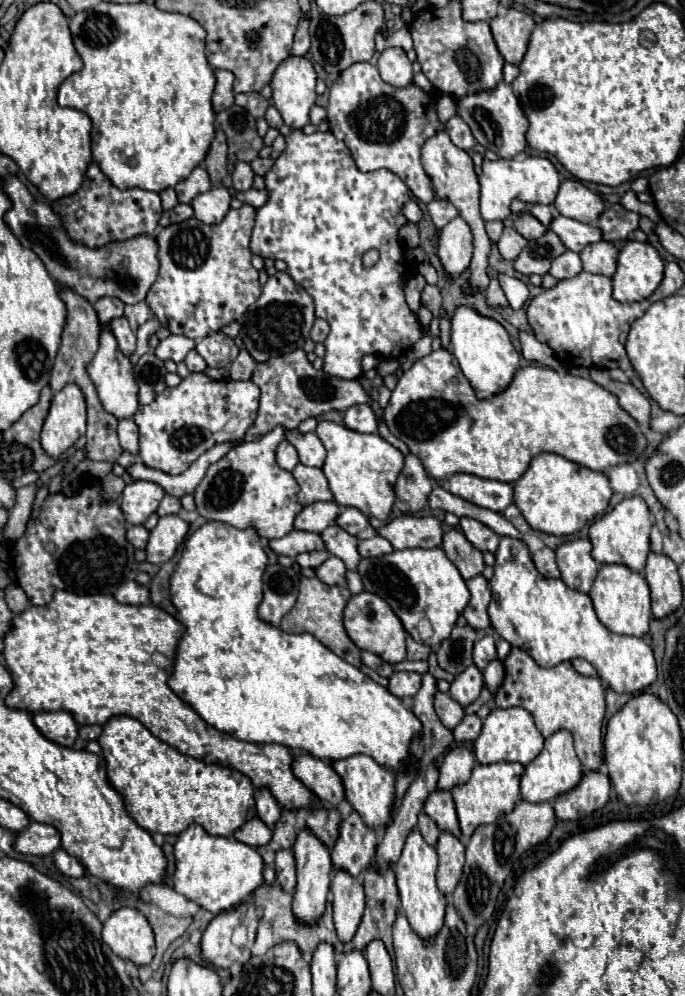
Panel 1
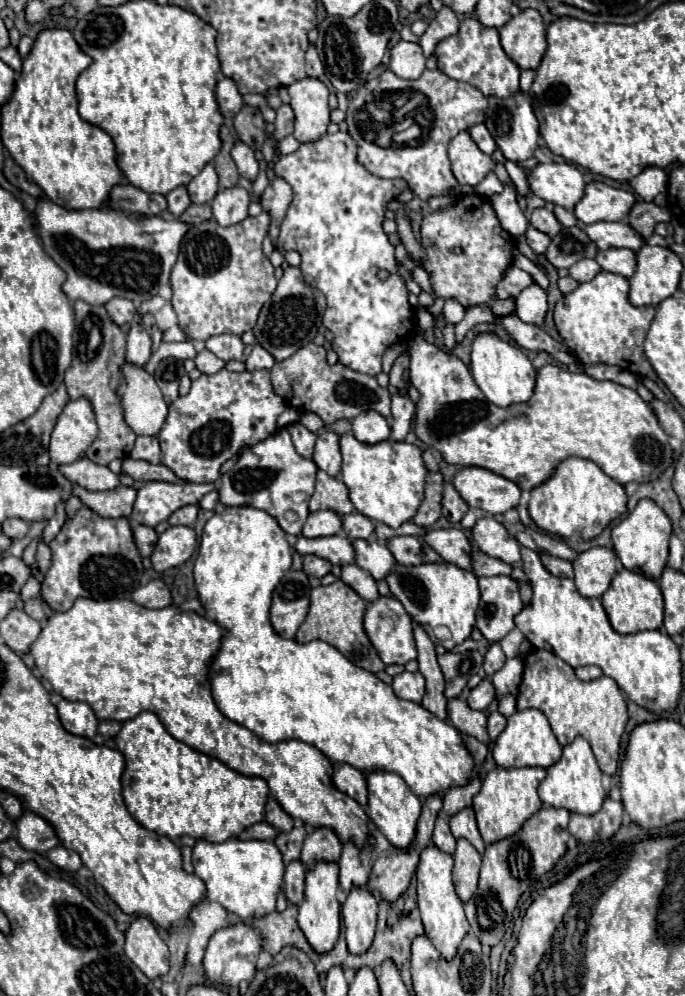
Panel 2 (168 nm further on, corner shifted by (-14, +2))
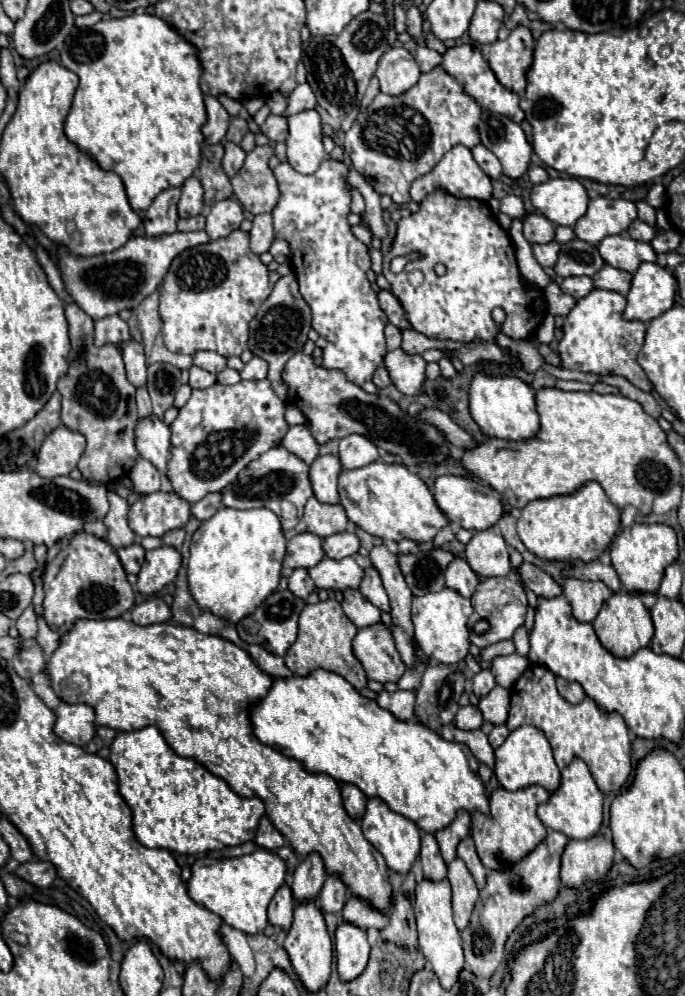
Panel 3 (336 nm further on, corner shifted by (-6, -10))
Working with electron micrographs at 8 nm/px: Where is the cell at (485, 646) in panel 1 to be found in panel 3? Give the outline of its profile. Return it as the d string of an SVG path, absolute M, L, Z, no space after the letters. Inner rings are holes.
M480 670L480 672L472 678L472 690L474 690L474 694L476 694L478 698L486 696L494 686L496 686L496 680L494 680L494 676L492 676L490 670Z

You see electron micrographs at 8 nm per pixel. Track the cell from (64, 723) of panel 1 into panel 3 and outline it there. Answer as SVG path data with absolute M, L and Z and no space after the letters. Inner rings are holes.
M60 704L56 710L54 734L64 742L86 746L94 736L94 710L86 704Z

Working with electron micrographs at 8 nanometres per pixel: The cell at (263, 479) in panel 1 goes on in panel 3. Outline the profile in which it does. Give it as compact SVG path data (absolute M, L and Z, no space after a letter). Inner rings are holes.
M276 446L270 448L260 458L252 460L238 476L238 480L222 490L222 504L234 510L252 510L252 508L268 508L272 510L282 524L282 532L288 534L300 520L300 512L304 510L306 500L312 496L312 486L308 480L308 466L290 454L286 448Z

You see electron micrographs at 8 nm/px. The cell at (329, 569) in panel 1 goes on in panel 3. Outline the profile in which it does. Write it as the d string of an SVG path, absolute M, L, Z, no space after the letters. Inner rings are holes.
M346 588L342 594L344 594L342 608L344 608L346 616L348 616L358 628L364 628L364 626L370 626L370 624L380 622L380 610L378 610L368 598L364 598L358 590Z

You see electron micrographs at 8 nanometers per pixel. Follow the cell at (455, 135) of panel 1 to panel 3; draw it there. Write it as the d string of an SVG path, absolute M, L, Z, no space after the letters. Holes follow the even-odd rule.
M476 144L476 146L472 148L472 156L474 156L474 160L478 162L478 166L480 166L492 180L498 180L498 178L502 176L500 162L498 162L496 156L494 156L488 148L484 148L482 144Z

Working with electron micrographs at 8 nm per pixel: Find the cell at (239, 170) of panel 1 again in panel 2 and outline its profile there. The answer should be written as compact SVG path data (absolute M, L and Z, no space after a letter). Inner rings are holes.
M236 142L232 148L232 160L236 162L240 174L248 180L256 180L258 176L258 162L254 158L254 150L248 148L244 142Z

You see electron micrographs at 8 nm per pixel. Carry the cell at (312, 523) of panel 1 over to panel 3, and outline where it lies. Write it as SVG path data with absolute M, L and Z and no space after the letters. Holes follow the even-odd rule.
M302 532L302 534L294 534L288 540L284 566L288 566L288 568L310 568L312 564L318 564L324 556L326 554L322 548L322 538L312 534L312 532Z

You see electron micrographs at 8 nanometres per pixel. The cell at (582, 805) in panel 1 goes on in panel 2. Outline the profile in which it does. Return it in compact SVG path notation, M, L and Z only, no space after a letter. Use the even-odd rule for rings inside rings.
M606 798L602 810L594 816L572 814L568 830L576 838L576 842L582 842L582 844L590 846L598 840L612 838L622 824L622 814L624 814L622 804L614 802L612 798Z

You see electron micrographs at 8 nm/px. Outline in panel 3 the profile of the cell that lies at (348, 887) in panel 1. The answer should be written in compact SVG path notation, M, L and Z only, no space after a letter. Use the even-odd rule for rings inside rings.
M342 922L336 928L336 966L342 980L354 980L362 974L368 962L370 944L366 930L350 922Z

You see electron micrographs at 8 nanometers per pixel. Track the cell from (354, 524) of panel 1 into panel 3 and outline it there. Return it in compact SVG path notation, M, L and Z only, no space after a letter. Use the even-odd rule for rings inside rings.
M338 532L338 534L324 538L326 556L332 556L336 560L354 556L358 552L358 548L360 548L360 540L354 532Z

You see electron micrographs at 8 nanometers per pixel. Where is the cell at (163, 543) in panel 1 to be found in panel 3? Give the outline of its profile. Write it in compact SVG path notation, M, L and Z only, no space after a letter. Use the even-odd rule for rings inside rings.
M160 546L146 552L146 560L138 574L138 590L142 594L154 594L172 582L182 564L182 556L172 546Z

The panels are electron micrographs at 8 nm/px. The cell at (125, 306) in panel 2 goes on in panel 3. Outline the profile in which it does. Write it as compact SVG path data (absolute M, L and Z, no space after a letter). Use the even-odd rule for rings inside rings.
M106 316L94 322L94 332L96 332L96 346L102 344L122 344L130 340L128 334L128 324L118 316Z

